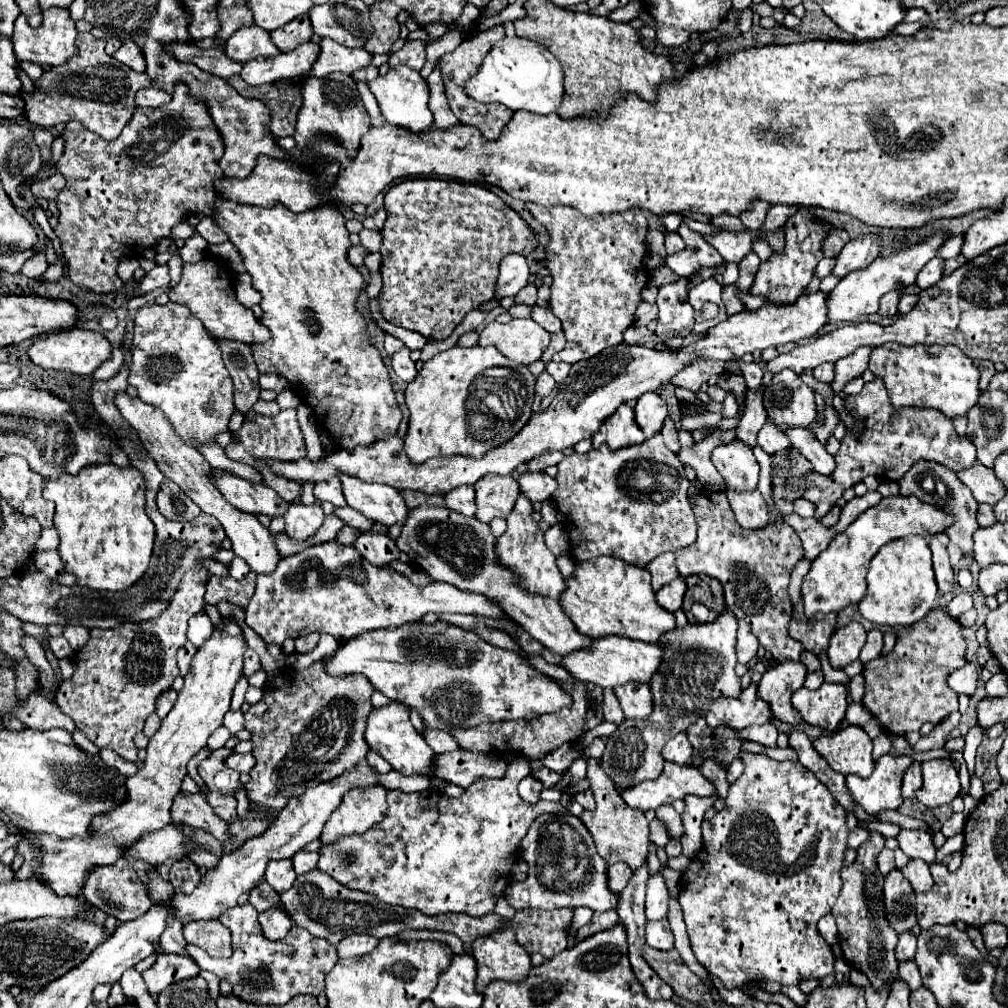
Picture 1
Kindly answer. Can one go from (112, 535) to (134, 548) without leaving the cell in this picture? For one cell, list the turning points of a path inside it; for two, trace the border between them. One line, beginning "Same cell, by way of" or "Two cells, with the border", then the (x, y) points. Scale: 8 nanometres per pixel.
Same cell, by way of (112, 548)

